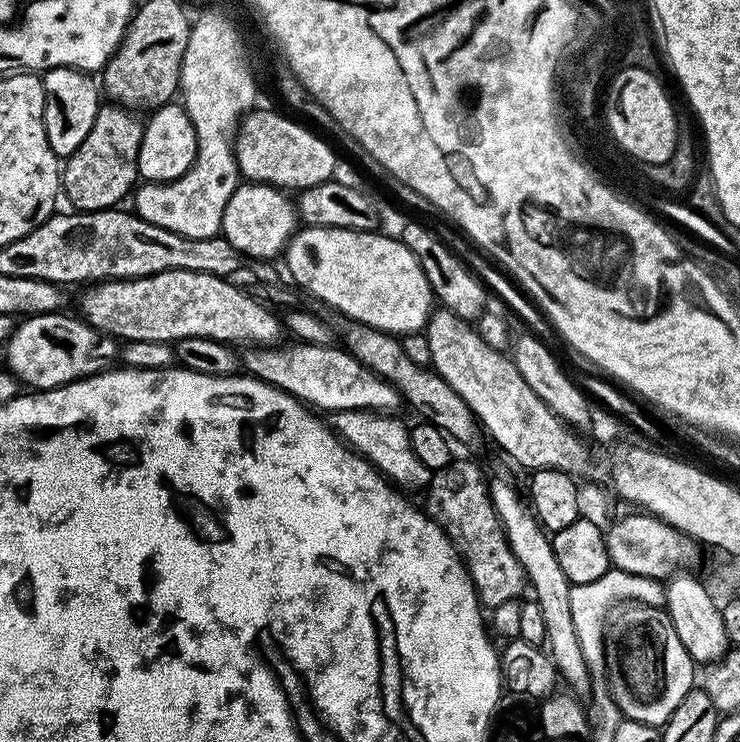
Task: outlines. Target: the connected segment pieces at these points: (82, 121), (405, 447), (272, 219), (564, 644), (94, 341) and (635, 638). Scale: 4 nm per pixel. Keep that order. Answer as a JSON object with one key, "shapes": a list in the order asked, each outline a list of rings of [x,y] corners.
{"shapes":[[[[49,68],[42,76],[44,82],[44,129],[50,142],[50,150],[61,158],[67,158],[82,146],[90,126],[102,103],[102,92],[91,75],[76,68]]],[[[346,410],[334,412],[330,416],[330,424],[337,436],[348,445],[352,451],[368,460],[377,469],[381,477],[387,478],[395,487],[401,490],[408,488],[427,489],[432,480],[433,469],[422,466],[418,462],[418,454],[410,446],[410,428],[406,423],[396,420],[395,415],[378,412],[359,412]]],[[[241,183],[234,190],[230,202],[226,202],[220,231],[224,239],[245,257],[253,256],[256,262],[275,261],[298,231],[298,213],[293,197],[273,184]]],[[[491,477],[488,480],[488,493],[500,519],[500,525],[504,527],[510,550],[514,554],[514,558],[518,558],[518,562],[523,566],[524,575],[530,585],[530,592],[536,595],[533,596],[534,602],[542,610],[542,619],[546,625],[544,635],[546,652],[551,657],[559,677],[563,681],[566,680],[565,685],[578,696],[589,695],[588,660],[583,654],[583,647],[578,643],[578,634],[574,631],[574,618],[570,614],[574,586],[566,578],[566,574],[562,574],[562,566],[558,566],[558,558],[552,549],[549,533],[536,519],[535,513],[526,503],[522,492],[522,497],[520,497],[520,492],[512,485],[510,477]]],[[[51,312],[29,316],[13,327],[12,336],[6,341],[6,368],[21,385],[29,384],[27,387],[32,390],[60,388],[75,380],[85,380],[88,376],[107,372],[117,363],[116,337],[90,327],[83,318],[68,315],[64,312]]],[[[629,603],[611,613],[604,629],[604,667],[608,674],[607,691],[620,707],[623,719],[634,722],[663,726],[670,714],[678,710],[678,702],[682,702],[682,698],[686,698],[686,694],[694,686],[692,655],[686,650],[686,646],[682,646],[682,638],[678,638],[672,619],[663,607],[647,608],[645,604]]]]}

